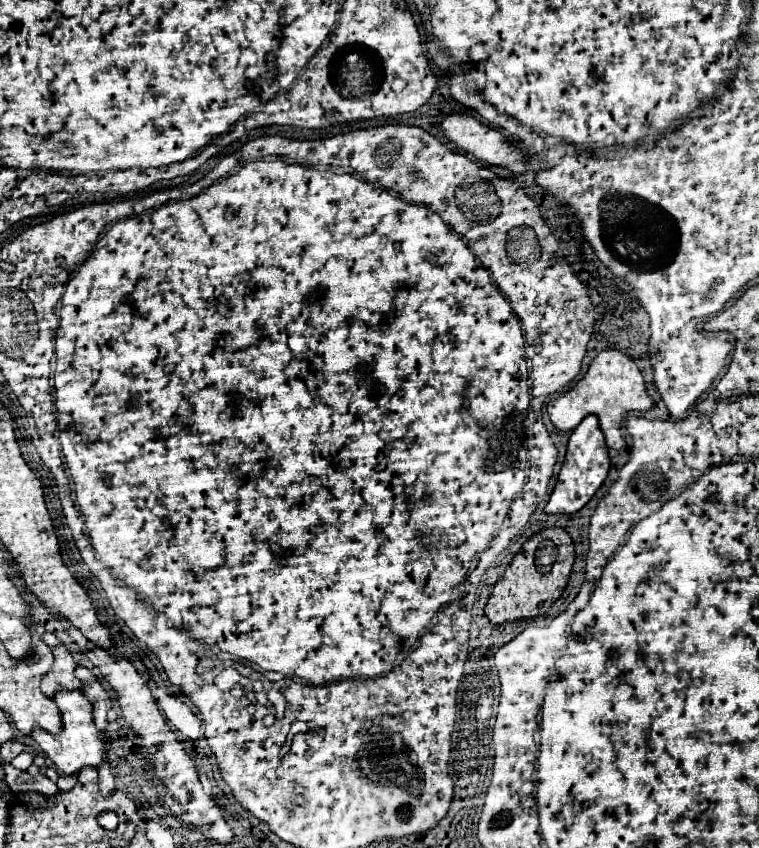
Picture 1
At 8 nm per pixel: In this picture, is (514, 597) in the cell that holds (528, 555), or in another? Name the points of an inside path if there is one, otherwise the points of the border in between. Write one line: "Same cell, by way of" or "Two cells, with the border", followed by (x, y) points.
Same cell, by way of (526, 582)

